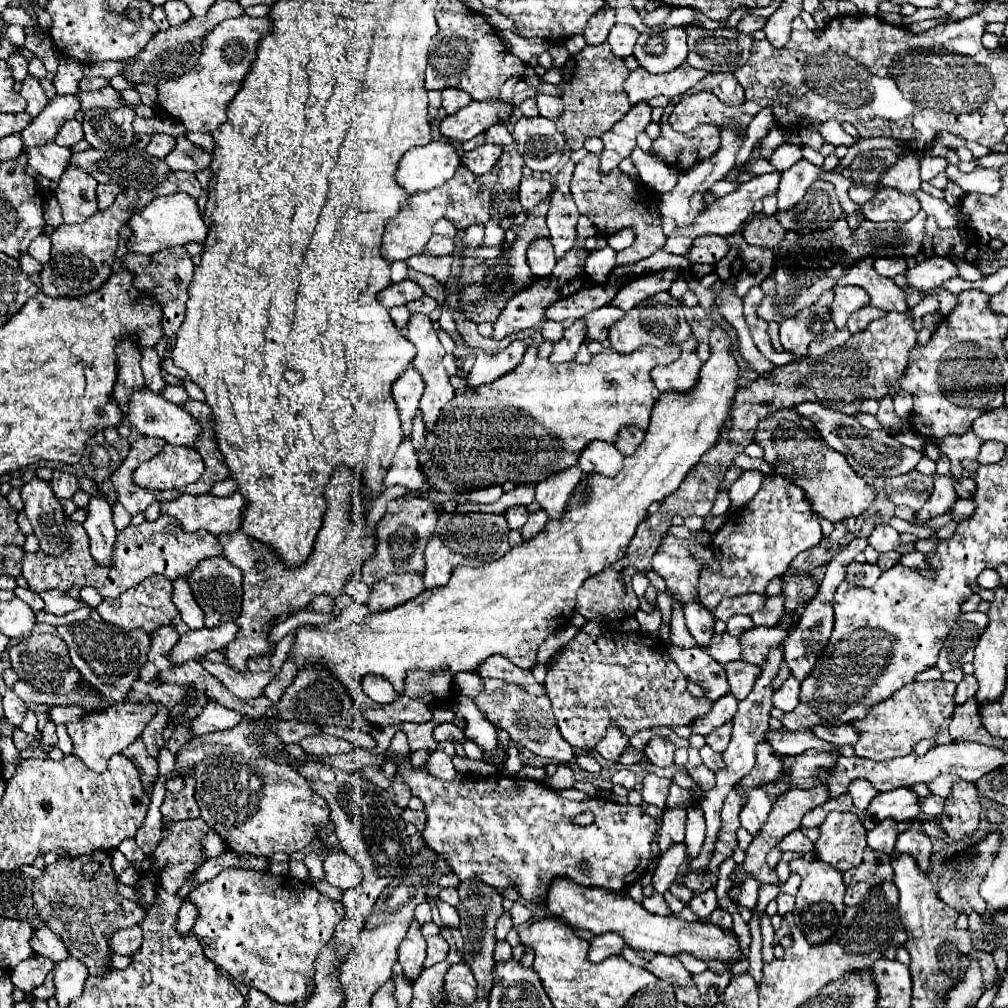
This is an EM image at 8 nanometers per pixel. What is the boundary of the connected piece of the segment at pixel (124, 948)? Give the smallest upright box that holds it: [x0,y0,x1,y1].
[110,925,142,955]

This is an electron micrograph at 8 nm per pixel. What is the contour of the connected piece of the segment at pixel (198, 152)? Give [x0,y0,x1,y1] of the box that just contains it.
[164,137,212,171]

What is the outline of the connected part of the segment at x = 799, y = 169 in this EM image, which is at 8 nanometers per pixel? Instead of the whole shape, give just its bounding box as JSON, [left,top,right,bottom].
[778,154,838,209]

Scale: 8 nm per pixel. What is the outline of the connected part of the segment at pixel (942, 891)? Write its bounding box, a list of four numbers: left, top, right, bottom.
[938,829,1002,915]

